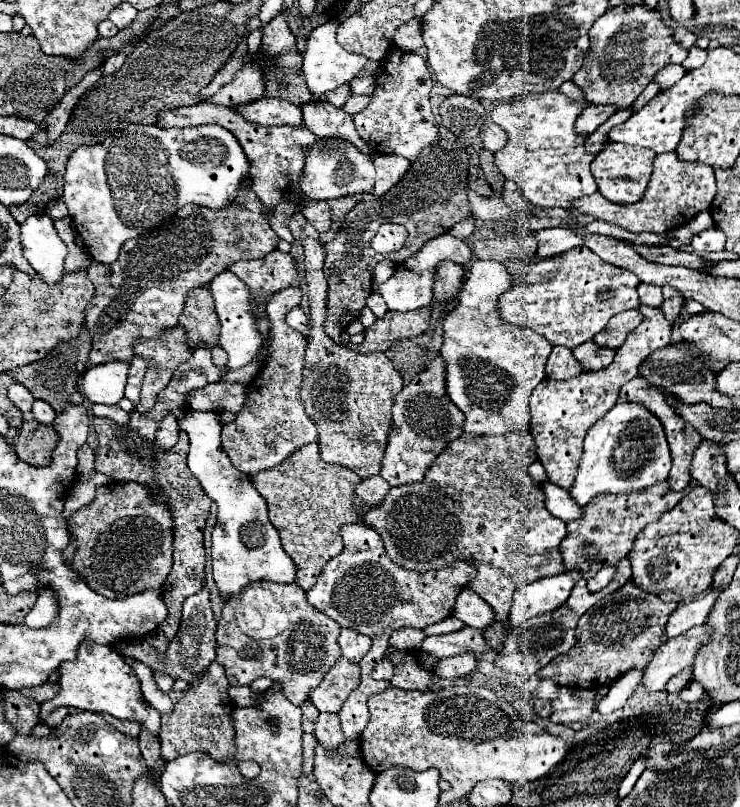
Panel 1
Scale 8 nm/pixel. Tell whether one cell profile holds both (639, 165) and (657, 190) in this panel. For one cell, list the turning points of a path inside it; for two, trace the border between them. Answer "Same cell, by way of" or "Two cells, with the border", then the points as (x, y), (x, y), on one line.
Two cells, with the border (618, 203), (629, 205), (630, 203), (637, 203), (642, 199), (646, 192), (646, 187), (651, 181), (653, 162), (657, 154)

